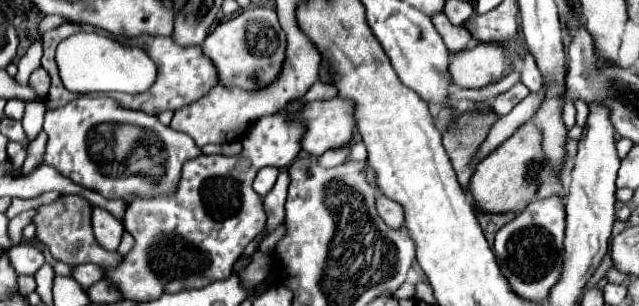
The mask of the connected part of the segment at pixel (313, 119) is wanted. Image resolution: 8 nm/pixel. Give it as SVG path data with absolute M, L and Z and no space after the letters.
M340 97L306 103L290 119L298 119L304 125L302 151L316 157L328 149L346 145L354 133L352 103Z

